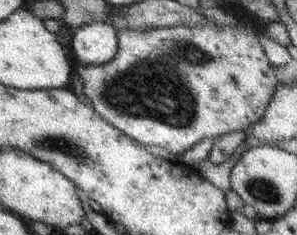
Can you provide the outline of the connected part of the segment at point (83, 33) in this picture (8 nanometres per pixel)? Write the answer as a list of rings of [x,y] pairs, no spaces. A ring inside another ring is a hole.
[[[110,22],[79,25],[71,35],[75,62],[83,66],[106,63],[115,56],[119,46],[117,30]]]

